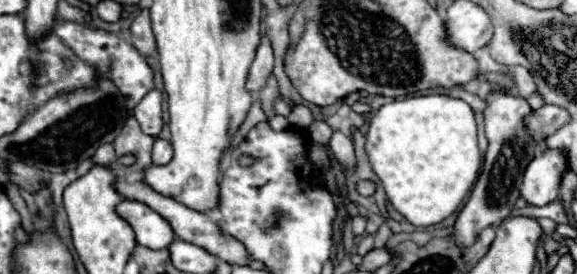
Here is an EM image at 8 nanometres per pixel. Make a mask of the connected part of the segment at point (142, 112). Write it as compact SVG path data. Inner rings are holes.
M152 89L136 107L134 107L134 117L138 119L142 131L146 135L156 137L162 129L162 95L158 89Z

